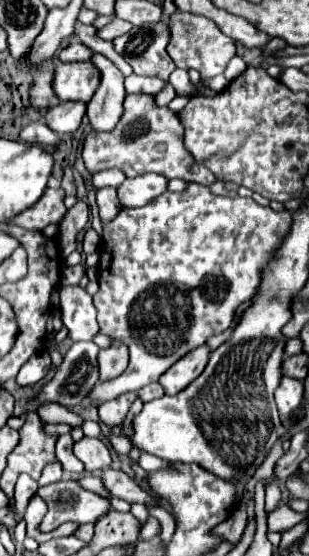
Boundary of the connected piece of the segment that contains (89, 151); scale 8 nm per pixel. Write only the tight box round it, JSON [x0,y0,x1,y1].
[82,93,216,187]

